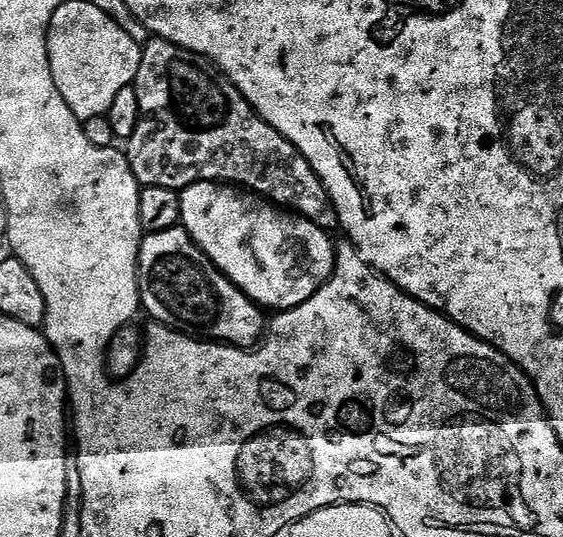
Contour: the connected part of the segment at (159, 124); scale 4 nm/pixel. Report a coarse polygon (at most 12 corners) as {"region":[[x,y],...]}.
{"region":[[142,46],[139,186],[217,181],[316,223],[308,159],[209,57]]}

